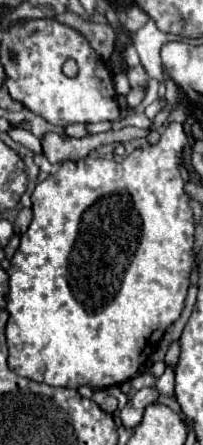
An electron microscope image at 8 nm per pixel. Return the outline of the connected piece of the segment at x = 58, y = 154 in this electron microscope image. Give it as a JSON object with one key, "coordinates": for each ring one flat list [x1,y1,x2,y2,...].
{"coordinates":[[49,131,41,139,41,145,43,145,43,155,51,163,61,163,61,161,71,159,71,137,69,135,59,135,59,133]]}

